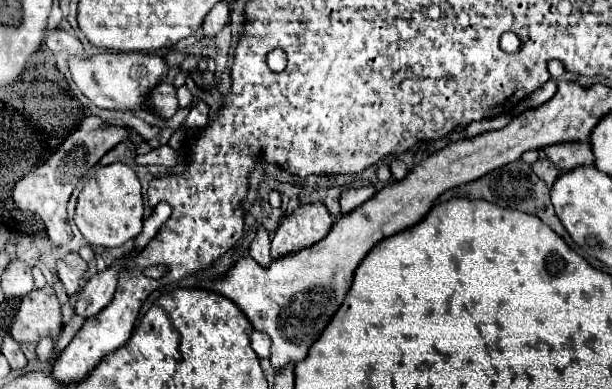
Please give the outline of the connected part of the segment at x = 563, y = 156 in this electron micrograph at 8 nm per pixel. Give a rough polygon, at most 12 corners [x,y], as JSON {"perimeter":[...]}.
{"perimeter":[[589,141],[545,147],[559,171],[593,165]]}

